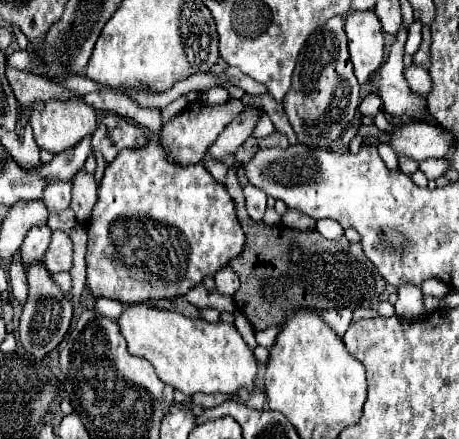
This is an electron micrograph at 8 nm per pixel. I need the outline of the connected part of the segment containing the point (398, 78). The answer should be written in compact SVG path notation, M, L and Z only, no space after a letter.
M401 24L395 42L389 50L389 58L383 64L379 76L375 78L377 92L383 100L383 110L391 116L409 116L413 120L425 120L427 118L427 100L419 94L415 94L407 80L405 80L405 42L407 42L409 26Z

